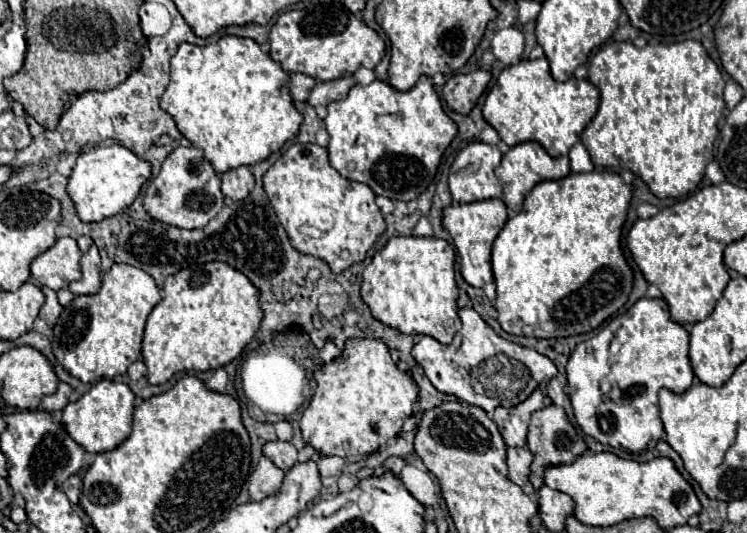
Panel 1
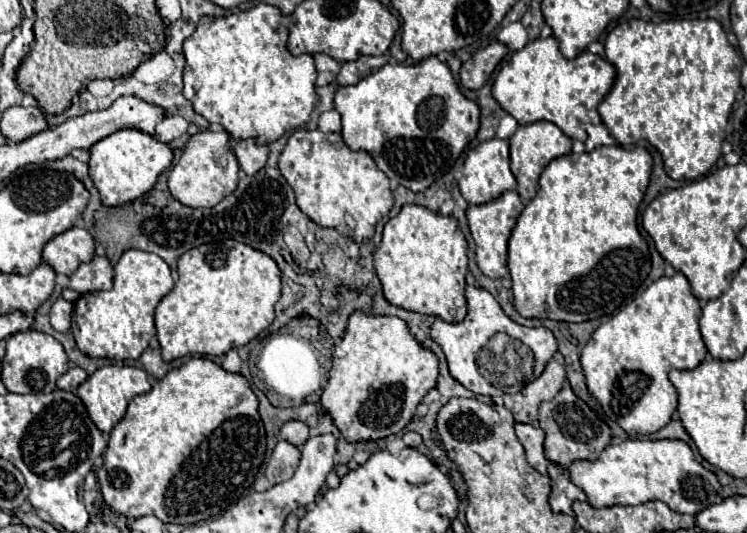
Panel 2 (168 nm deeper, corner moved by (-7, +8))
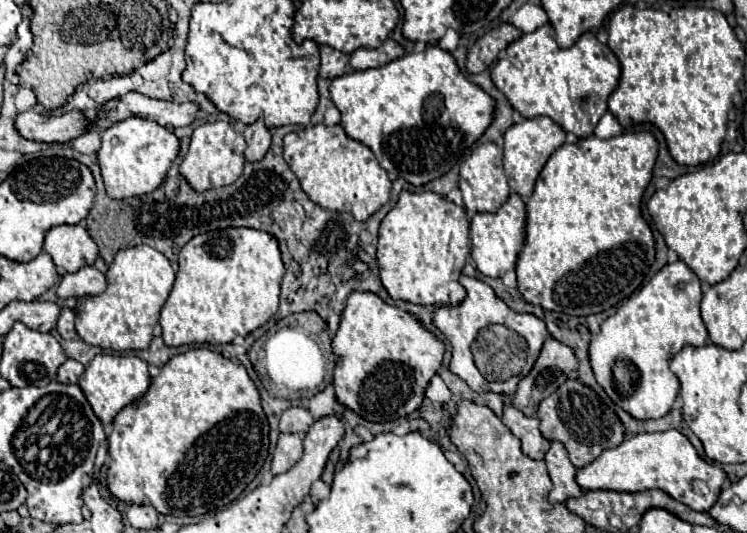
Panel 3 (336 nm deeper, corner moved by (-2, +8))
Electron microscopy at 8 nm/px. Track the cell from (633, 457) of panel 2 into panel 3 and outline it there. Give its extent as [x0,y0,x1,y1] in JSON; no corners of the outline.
[575,429,727,511]

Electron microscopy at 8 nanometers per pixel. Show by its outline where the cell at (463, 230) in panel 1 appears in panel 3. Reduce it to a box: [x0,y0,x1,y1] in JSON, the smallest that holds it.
[471,191,525,277]

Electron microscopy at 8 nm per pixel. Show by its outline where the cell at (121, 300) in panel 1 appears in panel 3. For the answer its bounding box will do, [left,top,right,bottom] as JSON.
[77,245,175,353]

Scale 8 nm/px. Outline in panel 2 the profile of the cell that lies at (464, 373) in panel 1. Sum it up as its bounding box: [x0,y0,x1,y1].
[432,285,558,397]

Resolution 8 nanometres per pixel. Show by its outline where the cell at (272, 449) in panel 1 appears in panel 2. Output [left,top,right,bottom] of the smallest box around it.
[280,419,310,447]

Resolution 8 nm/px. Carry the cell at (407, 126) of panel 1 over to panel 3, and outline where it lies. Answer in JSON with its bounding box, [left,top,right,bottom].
[329,45,493,187]

